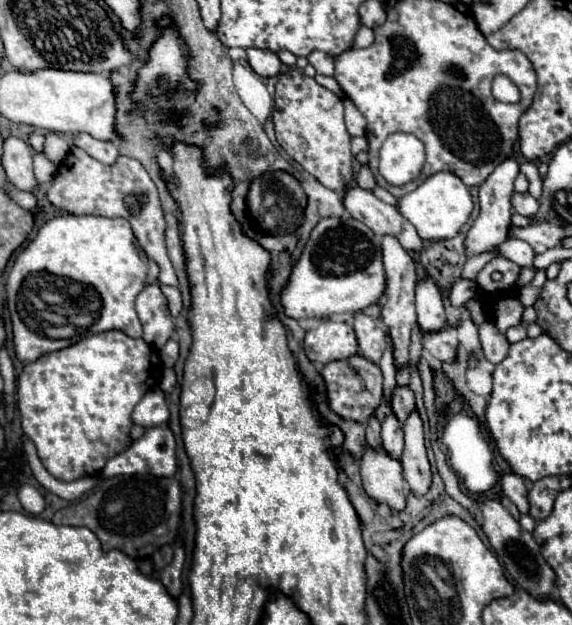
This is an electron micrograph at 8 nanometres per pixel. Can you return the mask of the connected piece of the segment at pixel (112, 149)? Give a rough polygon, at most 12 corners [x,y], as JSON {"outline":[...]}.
{"outline":[[84,132],[74,146],[102,164],[114,164],[116,142],[102,142]]}

